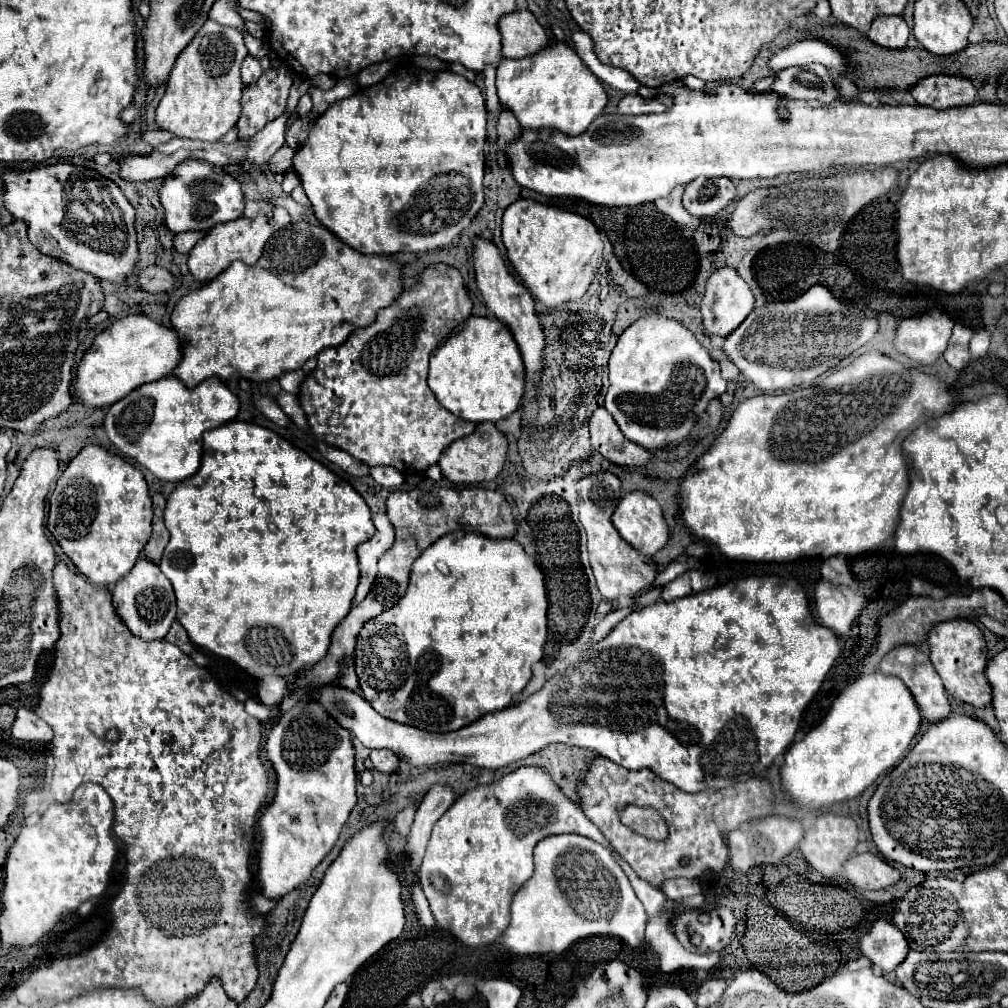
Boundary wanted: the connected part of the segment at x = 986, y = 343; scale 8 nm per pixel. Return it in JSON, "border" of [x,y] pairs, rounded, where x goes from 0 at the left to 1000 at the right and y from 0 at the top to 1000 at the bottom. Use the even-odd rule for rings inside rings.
{"border":[[[978,326],[968,329],[962,340],[961,349],[965,354],[978,353],[982,343],[983,332]]]}

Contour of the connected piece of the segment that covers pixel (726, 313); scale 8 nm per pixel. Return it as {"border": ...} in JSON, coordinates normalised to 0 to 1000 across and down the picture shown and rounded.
{"border":[[[714,265],[710,267],[702,279],[700,279],[700,291],[696,297],[696,314],[698,314],[698,324],[704,332],[716,332],[728,328],[736,316],[742,314],[742,311],[748,307],[748,295],[740,279],[732,273],[730,267],[726,265]]]}

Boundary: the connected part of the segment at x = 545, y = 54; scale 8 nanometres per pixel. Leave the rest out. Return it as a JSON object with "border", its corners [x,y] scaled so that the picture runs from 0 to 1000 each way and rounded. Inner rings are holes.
{"border":[[[560,43],[520,59],[498,59],[492,70],[492,88],[498,106],[510,112],[518,128],[552,128],[562,134],[579,132],[603,102],[595,78]]]}

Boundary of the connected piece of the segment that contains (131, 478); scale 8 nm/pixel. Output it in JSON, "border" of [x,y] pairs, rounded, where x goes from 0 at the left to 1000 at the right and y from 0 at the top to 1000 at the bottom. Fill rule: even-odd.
{"border":[[[85,441],[56,483],[65,485],[50,495],[48,527],[89,578],[113,580],[133,563],[151,529],[151,497],[141,467],[97,441]],[[75,479],[87,479],[89,485],[81,487]]]}

